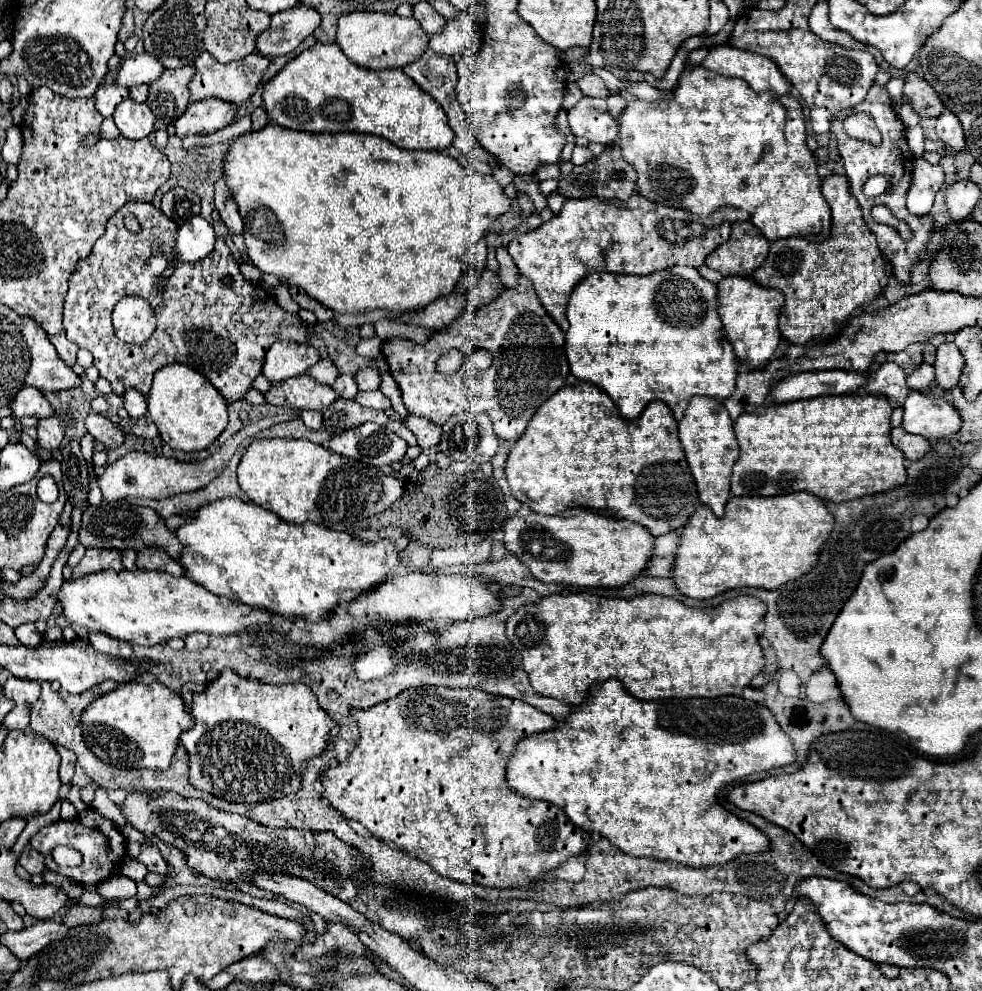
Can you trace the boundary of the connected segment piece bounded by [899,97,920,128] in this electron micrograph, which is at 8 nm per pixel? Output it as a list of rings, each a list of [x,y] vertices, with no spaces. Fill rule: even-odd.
[[[906,97],[902,98],[902,108],[899,112],[899,116],[907,128],[914,127],[920,122],[919,114],[912,110],[911,104]]]

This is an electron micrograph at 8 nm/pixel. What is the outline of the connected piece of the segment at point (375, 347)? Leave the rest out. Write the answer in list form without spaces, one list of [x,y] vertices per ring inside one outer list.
[[[378,337],[361,339],[356,347],[356,353],[371,359],[376,358],[381,349],[382,340]]]

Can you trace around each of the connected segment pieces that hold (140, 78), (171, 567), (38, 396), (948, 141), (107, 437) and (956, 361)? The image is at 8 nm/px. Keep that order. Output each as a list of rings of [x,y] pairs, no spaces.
[[[132,54],[122,62],[116,84],[130,88],[138,84],[152,84],[156,78],[162,76],[164,70],[164,64],[154,54]]]
[[[144,548],[138,552],[136,556],[136,566],[142,570],[160,570],[160,572],[168,572],[172,576],[184,576],[184,568],[170,558],[166,552],[162,552],[162,548]]]
[[[22,388],[14,402],[10,404],[10,410],[16,418],[24,418],[24,416],[34,416],[34,418],[46,418],[50,414],[54,414],[50,402],[44,398],[44,394],[36,388]]]
[[[948,108],[938,116],[936,136],[938,136],[946,146],[950,146],[952,150],[964,150],[964,146],[966,146],[960,120],[958,120]]]
[[[90,412],[90,414],[86,416],[84,424],[86,424],[88,434],[90,434],[94,440],[102,442],[106,448],[118,448],[118,446],[122,446],[124,434],[122,434],[122,430],[120,430],[118,426],[114,426],[114,424],[110,422],[110,418],[106,418],[106,416],[102,416],[102,414],[96,414],[96,412]]]
[[[940,344],[938,352],[936,352],[936,380],[944,390],[952,390],[954,386],[958,386],[958,380],[962,376],[964,370],[964,358],[960,354],[960,350],[952,344]]]

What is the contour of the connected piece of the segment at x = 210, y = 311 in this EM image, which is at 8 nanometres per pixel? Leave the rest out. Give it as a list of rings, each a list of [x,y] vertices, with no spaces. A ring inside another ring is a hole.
[[[128,202],[126,206],[122,206],[120,212],[114,214],[112,220],[108,222],[106,234],[102,238],[98,238],[98,242],[94,244],[92,256],[82,260],[70,278],[70,290],[68,290],[66,302],[64,302],[64,328],[66,328],[68,340],[76,342],[80,348],[86,348],[92,352],[94,366],[100,370],[100,376],[104,376],[112,384],[114,394],[122,394],[124,388],[136,388],[138,392],[148,394],[154,372],[166,364],[178,362],[178,364],[186,364],[192,370],[204,374],[228,402],[242,400],[244,394],[252,388],[254,378],[258,374],[262,374],[264,356],[266,356],[268,348],[278,340],[278,336],[280,336],[280,340],[288,340],[288,342],[308,342],[308,332],[306,332],[308,324],[298,314],[284,312],[266,288],[244,280],[244,276],[240,274],[238,262],[234,260],[224,238],[220,238],[220,236],[214,244],[210,258],[190,262],[190,264],[188,262],[178,264],[166,284],[166,292],[156,294],[152,284],[154,284],[154,278],[160,276],[168,268],[170,256],[174,250],[176,232],[178,232],[178,226],[172,220],[166,220],[166,216],[162,216],[162,212],[158,212],[158,208],[154,208],[152,204]],[[124,216],[138,218],[138,222],[142,226],[138,234],[132,234],[124,228],[124,224],[122,224]],[[226,276],[232,278],[230,284],[222,282]],[[124,296],[140,296],[140,298],[148,300],[152,304],[152,308],[158,312],[158,330],[142,346],[126,344],[126,342],[118,340],[114,334],[114,326],[110,320],[112,308]]]

